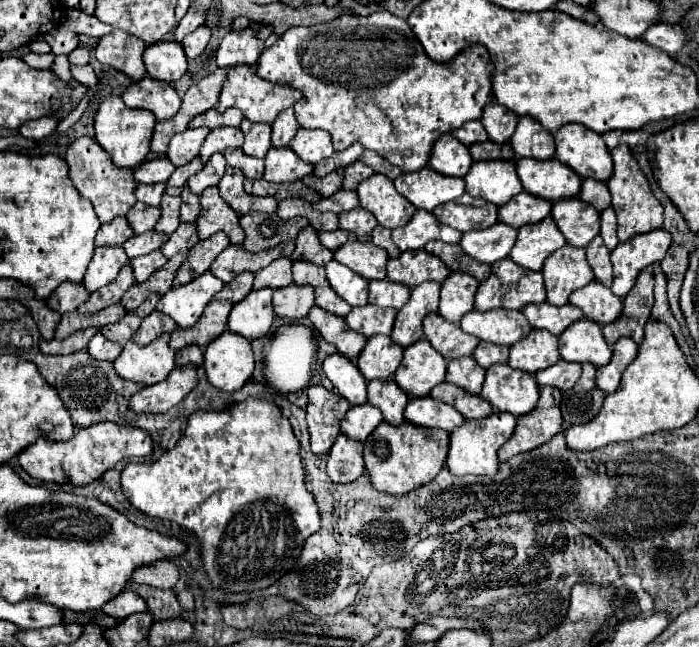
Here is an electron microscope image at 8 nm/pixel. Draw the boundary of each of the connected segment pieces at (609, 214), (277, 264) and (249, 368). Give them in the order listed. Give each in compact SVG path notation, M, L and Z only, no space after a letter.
M607 207L607 209L601 213L601 237L603 237L603 241L605 241L605 245L607 245L609 249L613 249L613 247L619 243L619 239L617 239L617 235L615 235L615 227L617 227L615 211L613 211L613 207Z
M279 257L271 265L267 265L265 269L255 273L253 287L255 289L261 289L261 287L279 289L279 287L291 285L291 283L293 283L293 277L291 277L291 259L289 257Z
M225 331L205 347L205 373L207 379L223 391L241 389L253 373L255 359L251 341Z

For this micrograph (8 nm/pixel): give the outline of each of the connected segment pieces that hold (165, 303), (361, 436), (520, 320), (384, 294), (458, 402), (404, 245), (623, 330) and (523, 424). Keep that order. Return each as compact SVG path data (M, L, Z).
M211 271L199 275L197 279L171 287L165 295L161 295L157 309L161 313L167 313L179 327L191 327L201 317L205 305L213 299L217 291L221 291L223 281L217 279Z
M363 403L363 405L351 407L345 413L345 417L341 421L341 433L349 435L351 439L365 441L381 421L383 421L381 409L377 409L369 403Z
M469 311L461 319L461 329L469 335L475 335L481 341L497 343L497 345L513 345L521 337L531 333L531 325L521 311Z
M387 279L369 281L369 303L377 307L395 307L401 309L411 297L411 287L393 283Z
M443 381L435 389L431 389L431 395L433 395L433 399L449 403L455 409L459 409L459 413L465 419L483 419L493 413L493 407L489 405L489 401L485 401L483 397L473 395L457 385L449 385L447 381Z
M417 209L407 225L393 229L393 243L401 251L423 249L425 243L431 239L439 239L445 243L459 243L461 231L441 225L433 213L423 211L423 209L421 211Z
M643 269L635 287L623 299L621 317L603 327L603 335L609 345L613 345L619 337L631 337L635 343L643 341L643 327L653 307L653 283L655 279L651 269Z
M541 387L537 407L531 413L517 417L513 437L499 449L499 461L507 461L517 453L531 451L547 443L559 431L563 431L561 391L555 387Z

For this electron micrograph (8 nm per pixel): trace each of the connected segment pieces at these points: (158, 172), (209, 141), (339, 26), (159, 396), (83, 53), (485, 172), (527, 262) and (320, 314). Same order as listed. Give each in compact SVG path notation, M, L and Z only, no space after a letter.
M151 157L135 171L135 181L139 183L157 183L167 181L175 171L175 165L167 157Z
M217 127L217 129L211 129L211 133L207 135L205 143L201 145L201 161L207 163L209 157L217 151L223 151L227 147L241 147L243 145L243 133L241 129L235 129L235 127Z
M387 11L367 17L341 17L331 23L313 27L291 27L257 61L257 75L273 83L297 87L303 97L295 103L295 115L305 129L325 129L333 137L335 151L343 151L353 143L361 143L385 157L403 171L423 169L429 161L429 147L443 133L451 133L465 121L481 117L485 105L495 101L493 95L493 61L487 49L479 43L467 45L457 57L447 63L437 63L427 57L423 45L409 29L407 21Z
M197 365L175 367L173 373L161 385L143 387L131 397L129 407L137 413L165 413L175 407L195 385L197 385Z
M77 47L77 49L71 51L67 57L69 57L69 63L71 63L71 65L87 65L87 63L89 63L89 49Z
M489 159L471 165L465 175L467 193L483 197L489 203L505 205L511 197L523 191L523 185L515 171L515 159Z
M547 215L545 219L531 223L531 225L523 225L519 229L517 241L515 241L509 257L525 269L541 271L543 261L553 251L563 247L565 243L567 241L565 241L563 233L559 231L559 227L555 225L553 217Z
M317 305L309 311L309 319L313 329L329 343L333 343L339 353L349 357L351 361L357 361L359 353L363 351L367 337L361 337L353 329L349 329L347 321L343 317L337 317L325 309L319 309Z

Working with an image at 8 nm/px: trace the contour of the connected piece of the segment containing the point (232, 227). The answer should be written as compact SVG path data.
M209 187L201 193L201 215L197 219L197 231L201 239L223 231L231 243L241 243L245 237L245 231L239 225L239 215L223 201L223 197L219 197L217 187Z

